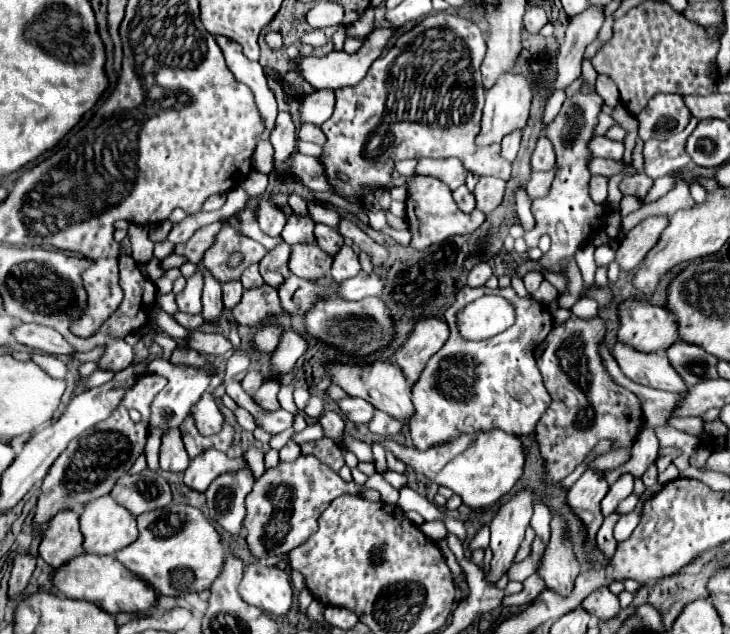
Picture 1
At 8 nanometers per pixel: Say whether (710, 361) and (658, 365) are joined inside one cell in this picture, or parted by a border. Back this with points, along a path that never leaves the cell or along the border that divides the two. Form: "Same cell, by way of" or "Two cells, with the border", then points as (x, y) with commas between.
Two cells, with the border (662, 351), (668, 358), (670, 365), (684, 380), (688, 389)

